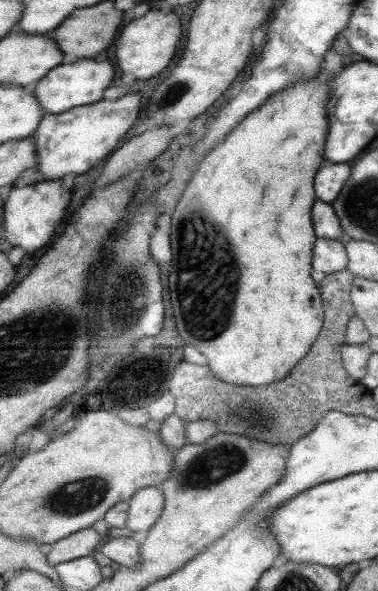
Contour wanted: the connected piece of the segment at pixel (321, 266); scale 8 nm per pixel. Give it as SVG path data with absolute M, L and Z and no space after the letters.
M318 237L314 244L311 276L314 281L322 281L331 273L346 270L348 262L345 243L338 239Z

